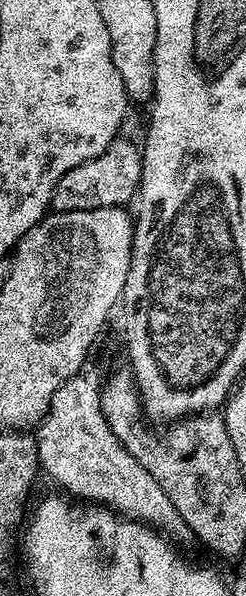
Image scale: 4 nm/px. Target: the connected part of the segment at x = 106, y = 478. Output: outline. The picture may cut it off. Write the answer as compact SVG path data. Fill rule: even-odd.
M83 376L70 377L68 381L61 383L61 387L57 387L47 408L47 414L37 426L34 439L42 472L48 473L57 484L68 489L65 490L68 494L76 493L79 496L76 498L89 503L104 503L132 519L138 519L162 531L168 538L188 536L189 528L183 521L183 516L179 514L169 495L161 491L161 483L157 483L157 479L153 479L153 475L149 475L149 471L145 471L145 467L141 467L141 463L137 463L137 459L133 459L133 455L125 451L117 435L113 435L101 411L100 386L94 385L89 378Z

